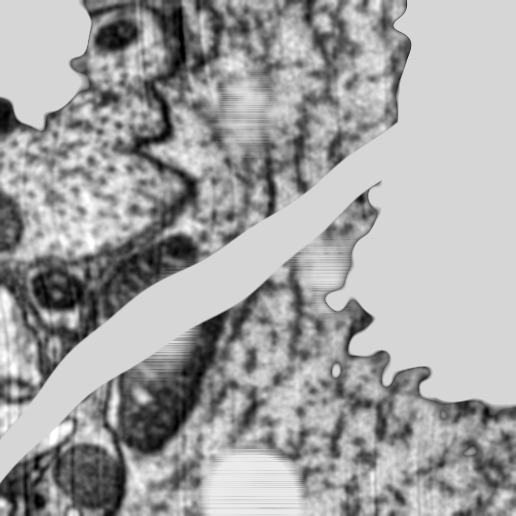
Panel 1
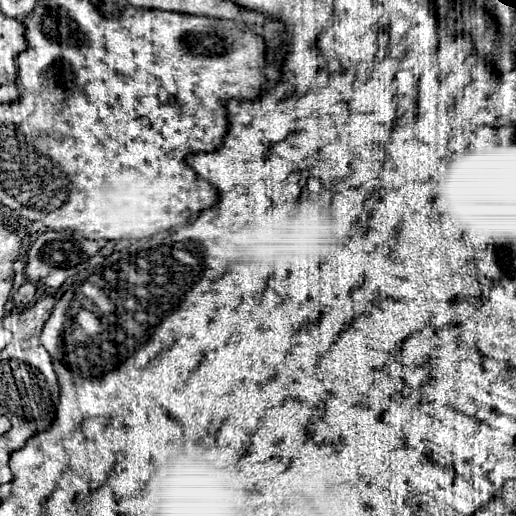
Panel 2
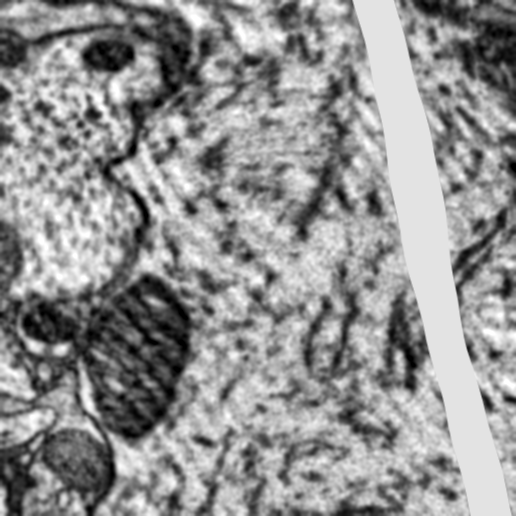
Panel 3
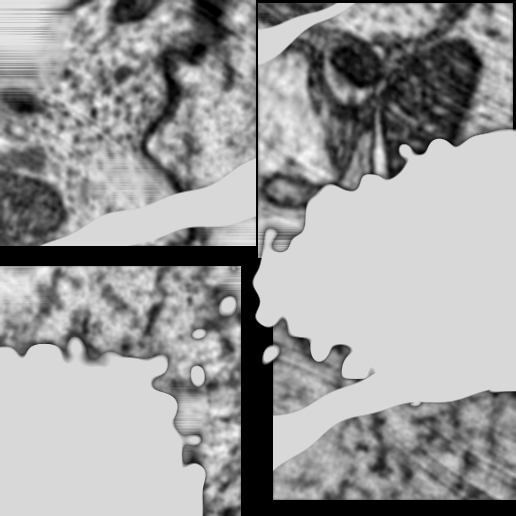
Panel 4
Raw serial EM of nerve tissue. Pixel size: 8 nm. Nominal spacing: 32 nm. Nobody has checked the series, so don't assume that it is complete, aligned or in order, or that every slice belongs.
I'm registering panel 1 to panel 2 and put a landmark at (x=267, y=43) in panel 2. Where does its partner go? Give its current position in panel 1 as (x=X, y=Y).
(x=164, y=14)

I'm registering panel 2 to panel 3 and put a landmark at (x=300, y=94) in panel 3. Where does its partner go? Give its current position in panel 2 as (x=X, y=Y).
(x=367, y=118)

